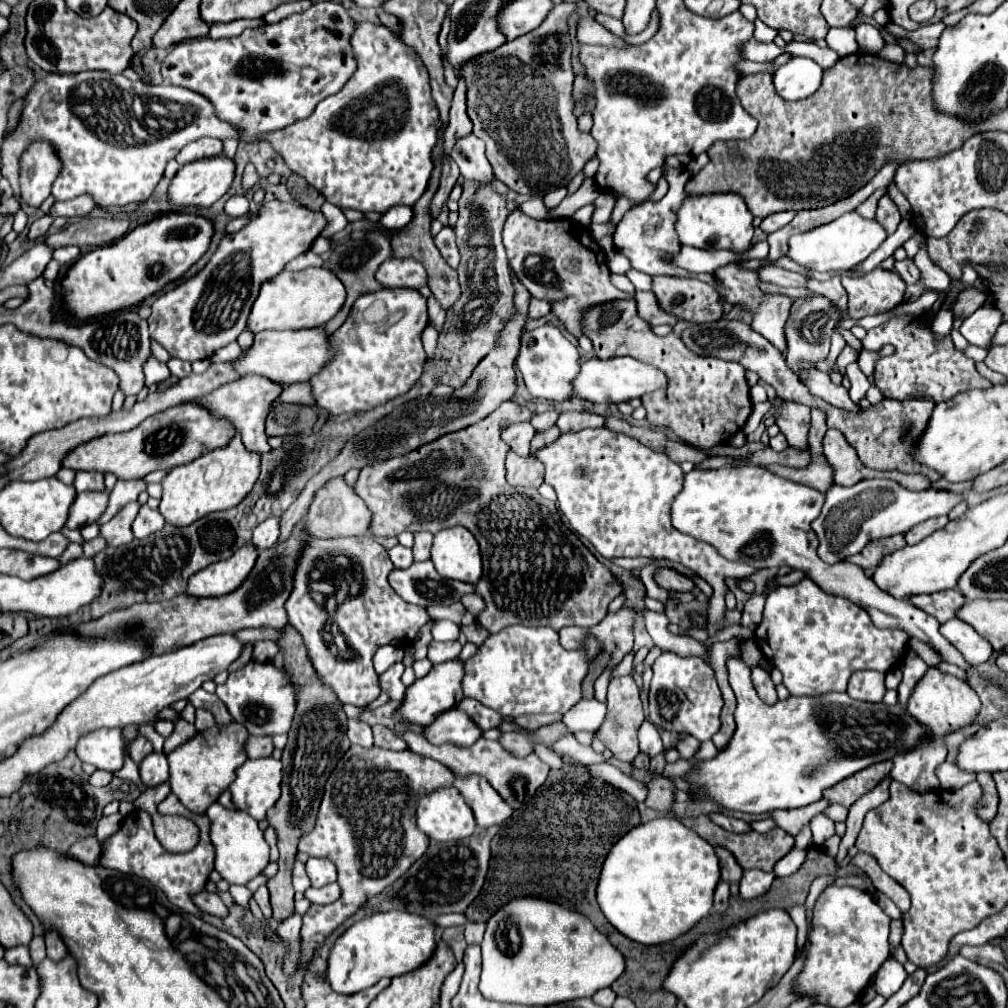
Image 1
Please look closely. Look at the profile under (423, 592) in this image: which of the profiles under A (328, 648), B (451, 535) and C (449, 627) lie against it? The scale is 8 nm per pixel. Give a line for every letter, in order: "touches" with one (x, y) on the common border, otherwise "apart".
A: touches (400, 595)
B: touches (449, 577)
C: apart

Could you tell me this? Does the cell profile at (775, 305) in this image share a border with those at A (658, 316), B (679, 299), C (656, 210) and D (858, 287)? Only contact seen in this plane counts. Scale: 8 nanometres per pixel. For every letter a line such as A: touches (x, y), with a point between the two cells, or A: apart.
A: apart
B: touches (721, 297)
C: touches (717, 281)
D: apart

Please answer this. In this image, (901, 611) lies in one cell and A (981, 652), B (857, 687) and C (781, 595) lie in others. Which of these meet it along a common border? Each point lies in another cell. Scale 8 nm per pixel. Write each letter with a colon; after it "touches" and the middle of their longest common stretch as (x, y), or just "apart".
A: touches (953, 646)
B: apart
C: touches (859, 605)

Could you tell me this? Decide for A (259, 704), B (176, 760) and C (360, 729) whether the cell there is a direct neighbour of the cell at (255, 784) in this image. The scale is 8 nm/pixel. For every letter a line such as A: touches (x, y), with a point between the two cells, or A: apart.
A: apart
B: touches (234, 774)
C: apart

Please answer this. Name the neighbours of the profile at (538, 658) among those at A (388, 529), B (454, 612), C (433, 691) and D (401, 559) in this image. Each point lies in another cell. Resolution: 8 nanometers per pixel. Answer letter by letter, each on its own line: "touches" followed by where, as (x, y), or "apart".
A: touches (526, 626)
B: apart
C: touches (462, 679)
D: apart

